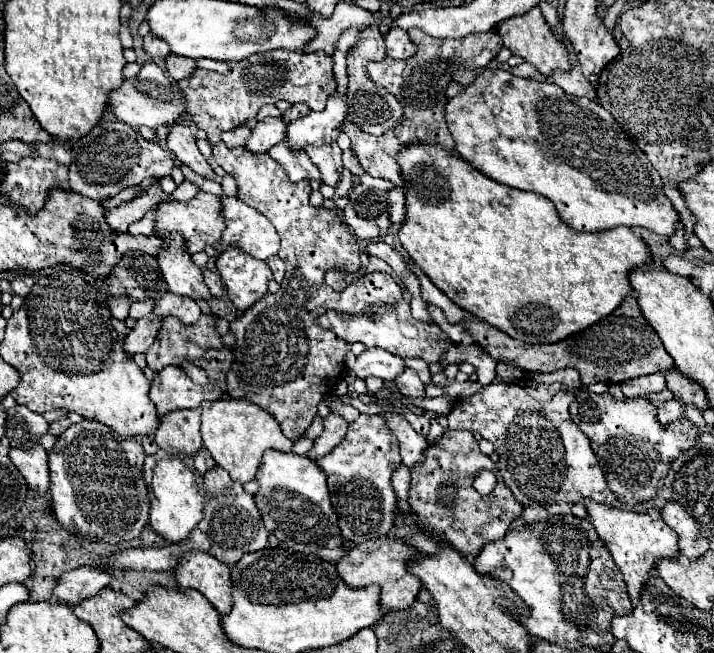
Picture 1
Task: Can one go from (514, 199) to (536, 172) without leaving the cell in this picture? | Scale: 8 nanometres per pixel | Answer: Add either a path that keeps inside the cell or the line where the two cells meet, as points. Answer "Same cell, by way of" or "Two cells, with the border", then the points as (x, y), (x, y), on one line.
Two cells, with the border (471, 166), (478, 170), (478, 172), (482, 172), (484, 176), (500, 184), (545, 196), (554, 203), (560, 218), (566, 223)

